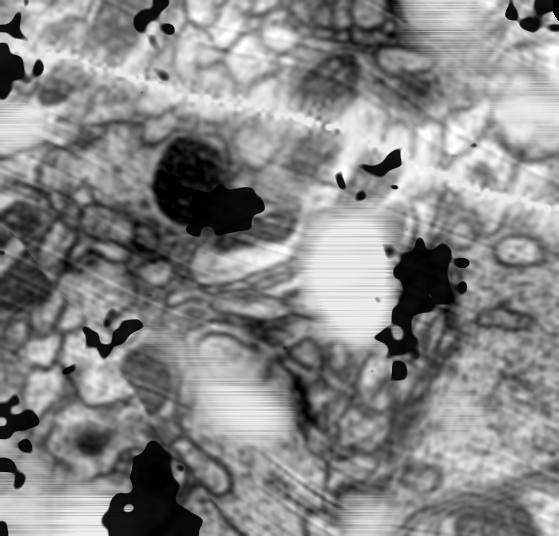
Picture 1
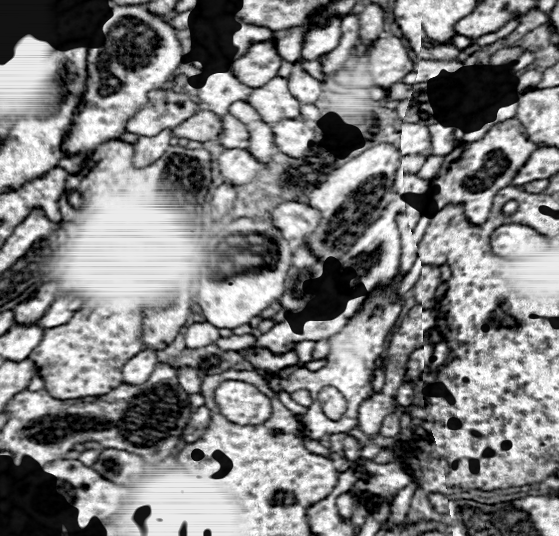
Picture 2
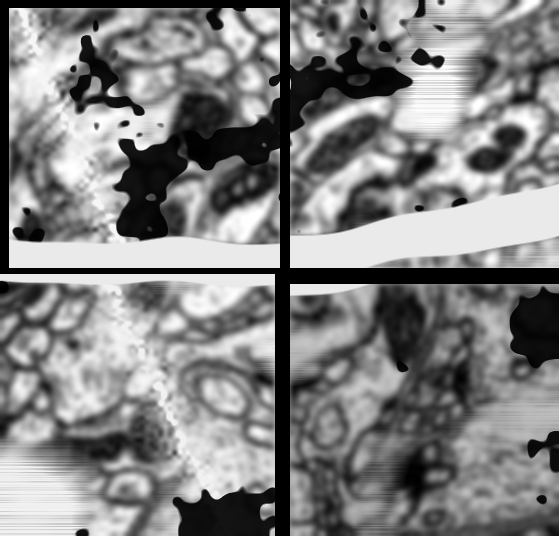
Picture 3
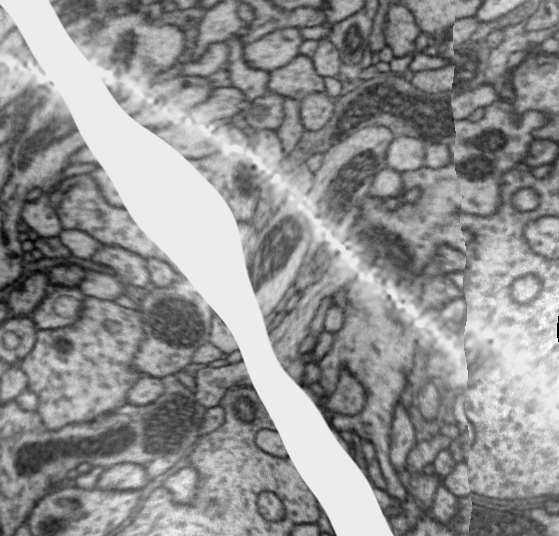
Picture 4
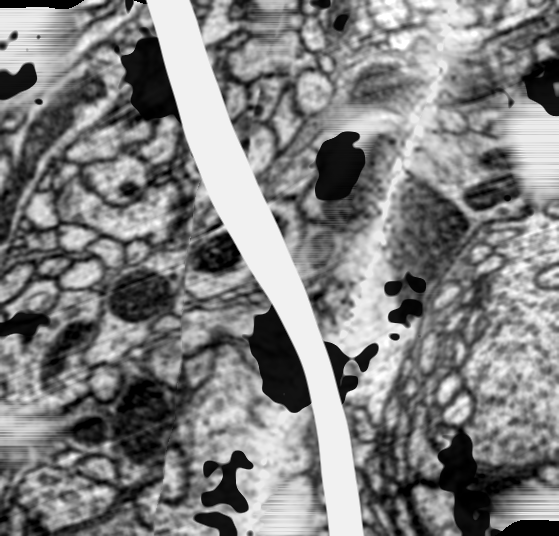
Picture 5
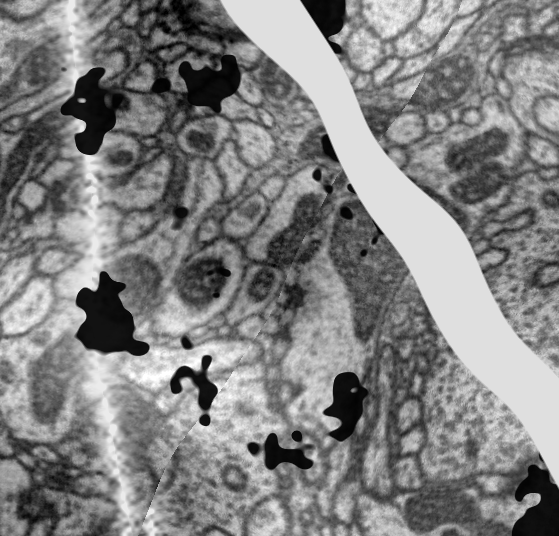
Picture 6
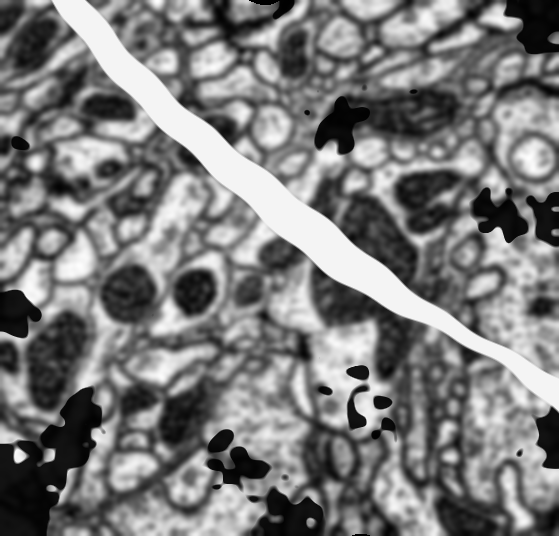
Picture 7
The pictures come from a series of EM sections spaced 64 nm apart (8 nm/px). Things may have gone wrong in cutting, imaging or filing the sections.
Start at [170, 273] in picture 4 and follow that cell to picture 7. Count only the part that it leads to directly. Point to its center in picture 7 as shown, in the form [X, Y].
[134, 226]

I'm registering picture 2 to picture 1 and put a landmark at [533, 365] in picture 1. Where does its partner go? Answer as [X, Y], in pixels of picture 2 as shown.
[536, 374]

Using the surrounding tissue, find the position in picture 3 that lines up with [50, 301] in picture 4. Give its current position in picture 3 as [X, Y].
[64, 300]

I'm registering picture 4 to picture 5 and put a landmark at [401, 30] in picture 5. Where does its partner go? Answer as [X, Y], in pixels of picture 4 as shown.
[407, 51]

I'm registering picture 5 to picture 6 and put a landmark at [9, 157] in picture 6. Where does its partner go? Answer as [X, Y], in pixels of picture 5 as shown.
[15, 160]

